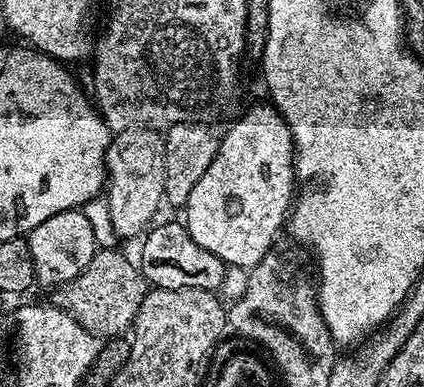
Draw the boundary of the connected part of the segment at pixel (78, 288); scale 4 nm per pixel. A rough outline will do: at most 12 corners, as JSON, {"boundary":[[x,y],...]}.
{"boundary":[[95,249],[53,305],[103,340],[125,335],[148,283],[121,249]]}

